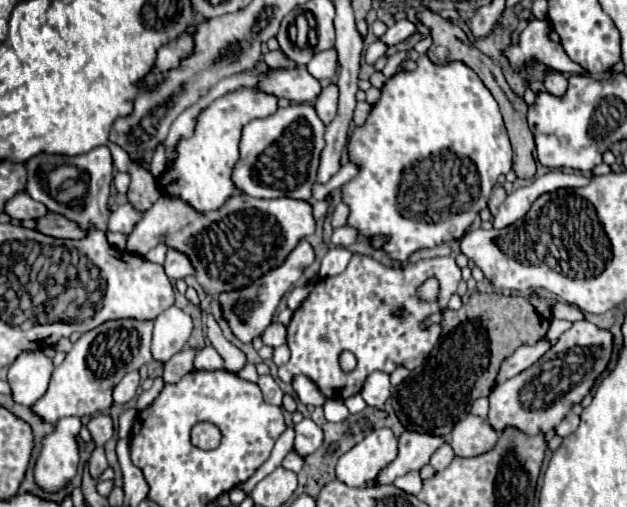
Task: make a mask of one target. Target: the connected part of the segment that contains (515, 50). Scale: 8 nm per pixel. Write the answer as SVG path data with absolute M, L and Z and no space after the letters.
M531 19L519 33L519 41L503 49L503 55L513 59L515 71L523 71L529 61L551 67L561 73L583 73L583 69L569 59L561 43L549 39L551 25L547 19Z

